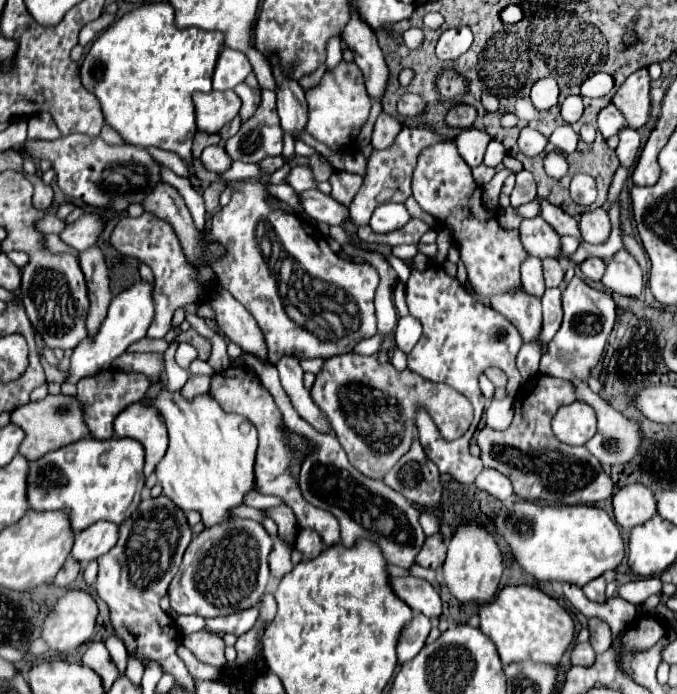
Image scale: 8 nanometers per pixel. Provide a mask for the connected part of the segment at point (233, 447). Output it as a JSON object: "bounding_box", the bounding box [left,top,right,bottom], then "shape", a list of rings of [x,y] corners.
{"bounding_box":[154,388,258,528],"shape":[[[164,388],[162,394],[154,400],[156,408],[166,420],[170,446],[166,456],[156,466],[156,476],[162,486],[164,496],[168,496],[182,512],[198,512],[202,516],[204,528],[212,528],[216,524],[222,524],[232,518],[232,510],[244,504],[244,496],[252,490],[256,490],[256,478],[254,478],[254,458],[258,448],[258,436],[254,424],[250,420],[238,416],[238,414],[226,414],[222,408],[218,408],[216,400],[208,394],[202,394],[194,398],[194,402],[186,402],[180,392],[168,394]]]}

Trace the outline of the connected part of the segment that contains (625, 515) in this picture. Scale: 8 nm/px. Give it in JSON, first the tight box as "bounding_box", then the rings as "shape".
{"bounding_box":[612,484,656,530],"shape":[[[642,484],[624,486],[620,492],[614,494],[612,506],[614,518],[624,530],[640,526],[656,514],[656,498]]]}

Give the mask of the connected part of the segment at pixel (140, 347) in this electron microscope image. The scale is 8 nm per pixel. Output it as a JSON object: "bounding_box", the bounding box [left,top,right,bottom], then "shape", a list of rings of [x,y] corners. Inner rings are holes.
{"bounding_box":[126,337,169,353],"shape":[[[144,337],[131,344],[126,350],[128,353],[136,352],[160,352],[164,353],[169,347],[169,343],[165,339],[151,339]]]}

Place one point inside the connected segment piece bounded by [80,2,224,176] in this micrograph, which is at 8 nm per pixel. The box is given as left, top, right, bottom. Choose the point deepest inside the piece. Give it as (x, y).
(144, 70)

